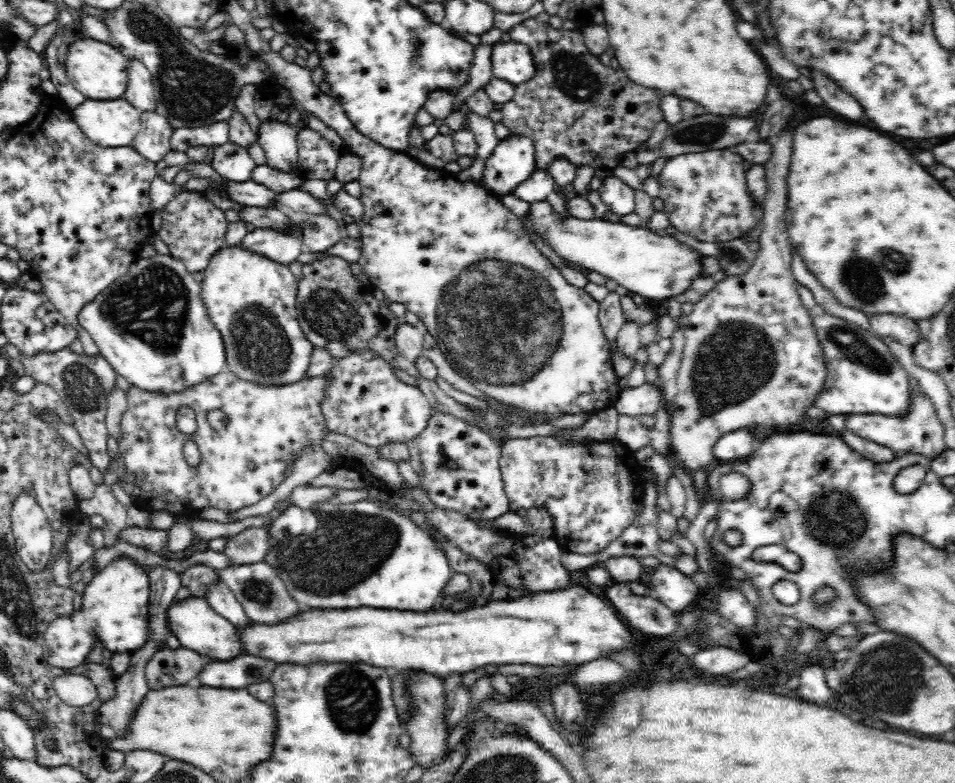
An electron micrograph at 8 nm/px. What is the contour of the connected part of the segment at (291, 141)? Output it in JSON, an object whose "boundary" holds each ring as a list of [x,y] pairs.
{"boundary":[[[272,118],[270,120],[260,120],[260,124],[258,124],[258,146],[266,152],[270,168],[276,168],[280,172],[300,174],[300,170],[298,170],[298,132],[302,128],[306,128],[304,122],[288,128],[288,124],[280,124]]]}

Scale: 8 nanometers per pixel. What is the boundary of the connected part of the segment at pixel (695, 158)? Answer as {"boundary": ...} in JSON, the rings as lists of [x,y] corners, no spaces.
{"boundary":[[[728,150],[688,152],[672,156],[656,176],[664,214],[676,232],[688,234],[700,242],[722,244],[750,234],[764,218],[764,206],[758,206],[748,192],[744,158]]]}

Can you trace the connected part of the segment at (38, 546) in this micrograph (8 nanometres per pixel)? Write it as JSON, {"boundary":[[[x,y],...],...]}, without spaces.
{"boundary":[[[22,490],[14,500],[12,530],[16,536],[18,554],[30,572],[40,572],[54,562],[54,536],[52,532],[48,532],[46,512],[26,490]]]}

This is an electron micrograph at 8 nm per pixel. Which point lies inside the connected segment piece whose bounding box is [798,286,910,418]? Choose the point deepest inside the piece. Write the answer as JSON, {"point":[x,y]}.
{"point":[863,377]}

